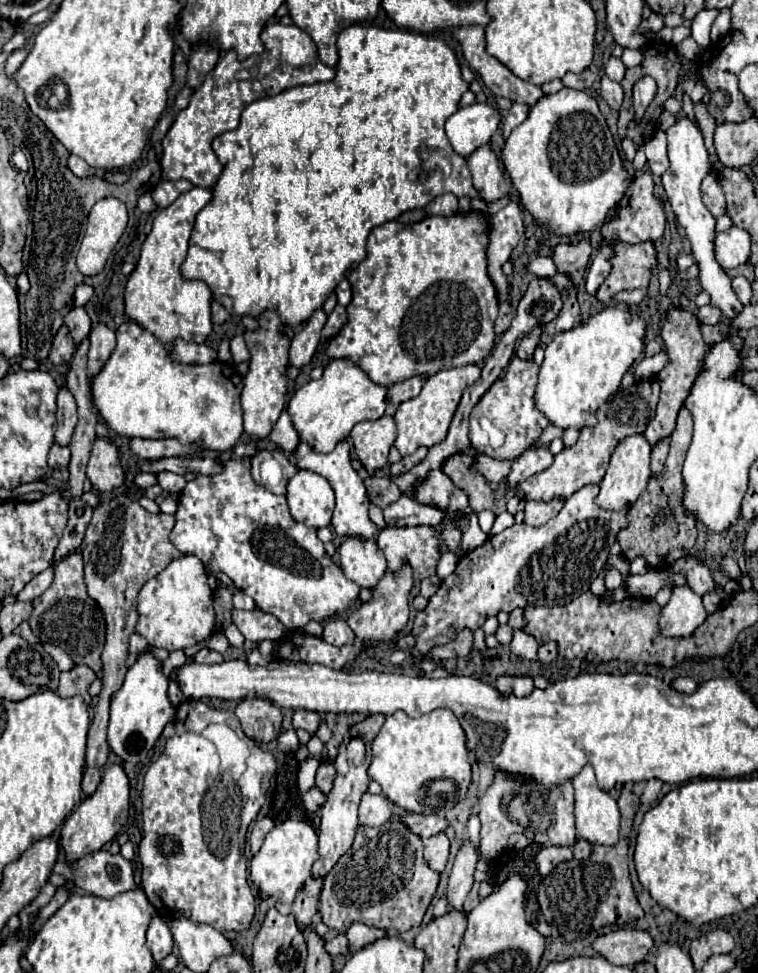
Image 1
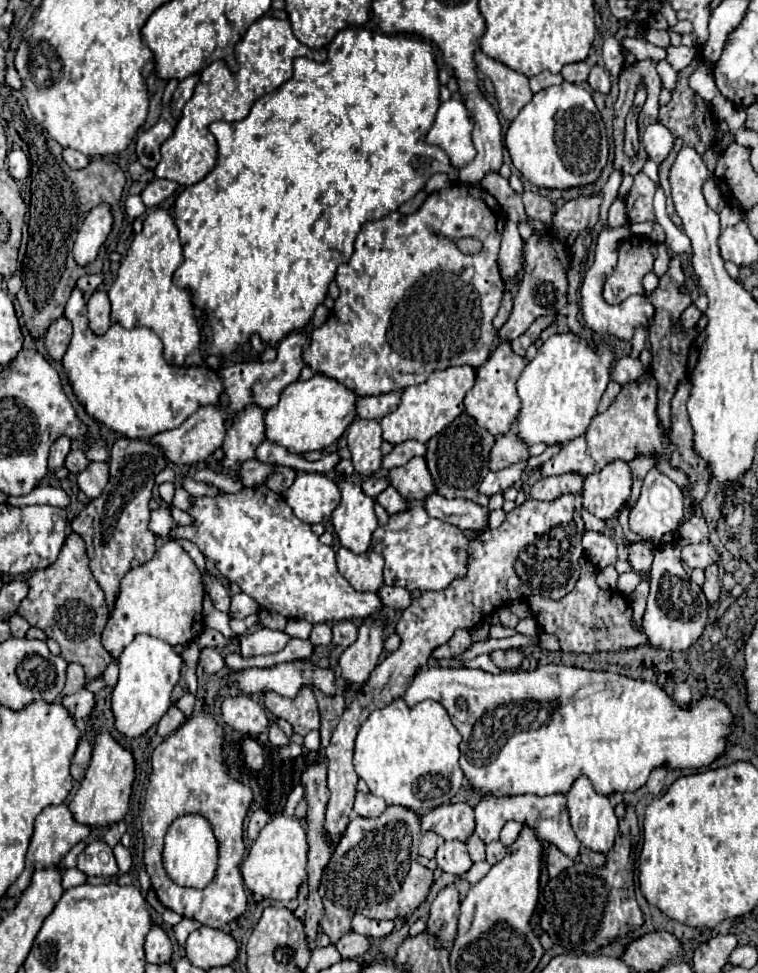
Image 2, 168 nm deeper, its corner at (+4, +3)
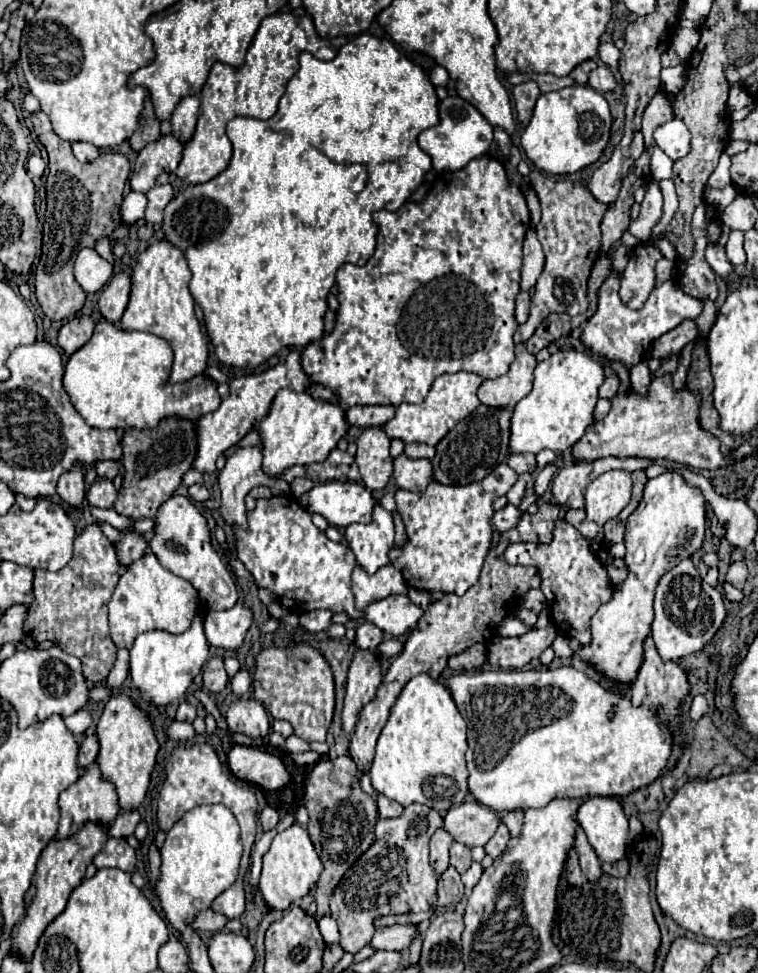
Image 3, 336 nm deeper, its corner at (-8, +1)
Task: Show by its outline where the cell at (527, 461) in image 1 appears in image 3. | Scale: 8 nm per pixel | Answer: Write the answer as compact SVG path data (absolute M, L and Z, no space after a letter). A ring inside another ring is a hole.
M498 464L484 480L466 486L446 486L436 480L420 494L410 490L398 490L396 510L406 526L408 544L404 548L392 548L390 560L408 582L408 586L426 592L452 592L464 596L466 590L478 582L484 558L492 544L492 502L504 496L518 480L516 472L508 464Z

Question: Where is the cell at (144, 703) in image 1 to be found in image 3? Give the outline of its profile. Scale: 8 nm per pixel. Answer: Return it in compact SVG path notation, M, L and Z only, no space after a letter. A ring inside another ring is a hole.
M204 612L192 618L192 624L182 634L170 634L166 630L150 630L138 634L130 648L130 676L144 702L156 706L168 706L184 696L194 676L202 670L202 664L210 658L210 644L204 634Z

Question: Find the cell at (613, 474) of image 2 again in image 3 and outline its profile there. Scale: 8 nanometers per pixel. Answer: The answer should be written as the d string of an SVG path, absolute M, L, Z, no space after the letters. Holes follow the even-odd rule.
M610 470L598 476L584 494L586 518L602 526L604 522L616 518L628 504L632 492L630 474L624 470Z

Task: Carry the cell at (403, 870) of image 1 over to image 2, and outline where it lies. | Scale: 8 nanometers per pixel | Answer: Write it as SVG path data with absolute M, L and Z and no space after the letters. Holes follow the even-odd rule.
M388 806L378 818L356 816L350 820L318 886L324 902L320 926L330 936L332 944L350 930L354 914L364 914L376 920L394 920L408 918L418 910L434 882L432 870L416 860L420 836L418 814L404 806Z

